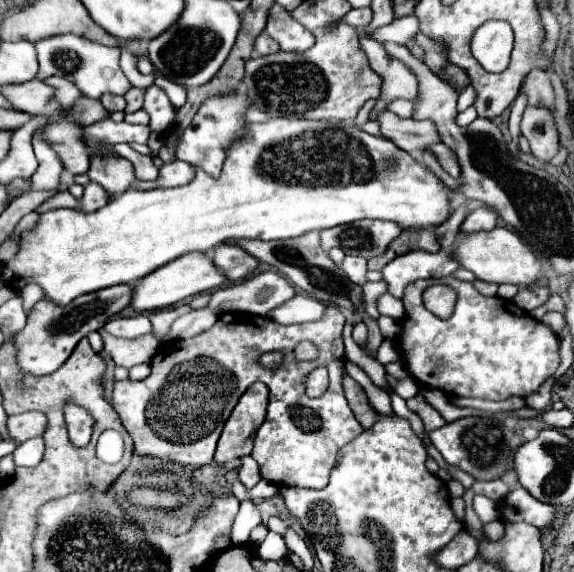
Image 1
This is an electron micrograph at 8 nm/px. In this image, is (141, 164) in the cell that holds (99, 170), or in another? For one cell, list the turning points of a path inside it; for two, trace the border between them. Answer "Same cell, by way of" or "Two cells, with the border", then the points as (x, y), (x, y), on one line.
Two cells, with the border (110, 150), (113, 150), (116, 154), (123, 156), (132, 163), (137, 181)

